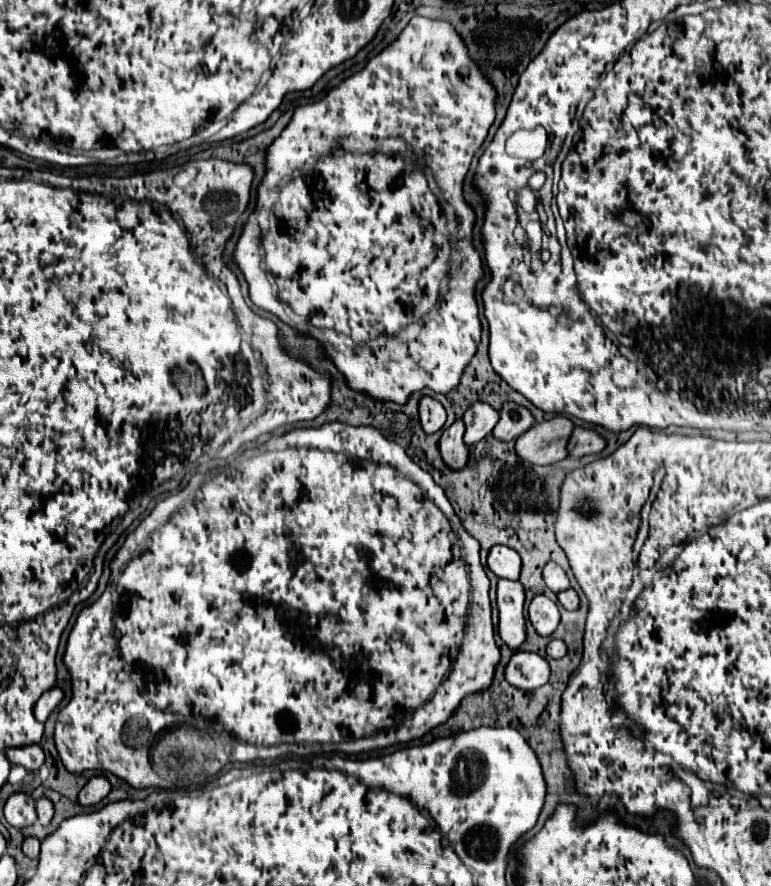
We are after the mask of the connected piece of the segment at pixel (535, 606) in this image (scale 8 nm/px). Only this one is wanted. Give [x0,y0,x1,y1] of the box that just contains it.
[529,594,559,636]

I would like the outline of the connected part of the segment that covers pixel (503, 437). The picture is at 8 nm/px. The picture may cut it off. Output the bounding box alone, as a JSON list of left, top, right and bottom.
[493,402,535,442]

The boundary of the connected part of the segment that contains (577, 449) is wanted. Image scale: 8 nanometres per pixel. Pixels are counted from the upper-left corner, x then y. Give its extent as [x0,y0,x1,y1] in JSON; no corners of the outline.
[569,428,607,458]

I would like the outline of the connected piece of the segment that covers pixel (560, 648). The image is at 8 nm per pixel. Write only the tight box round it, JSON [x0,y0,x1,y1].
[547,638,567,658]

